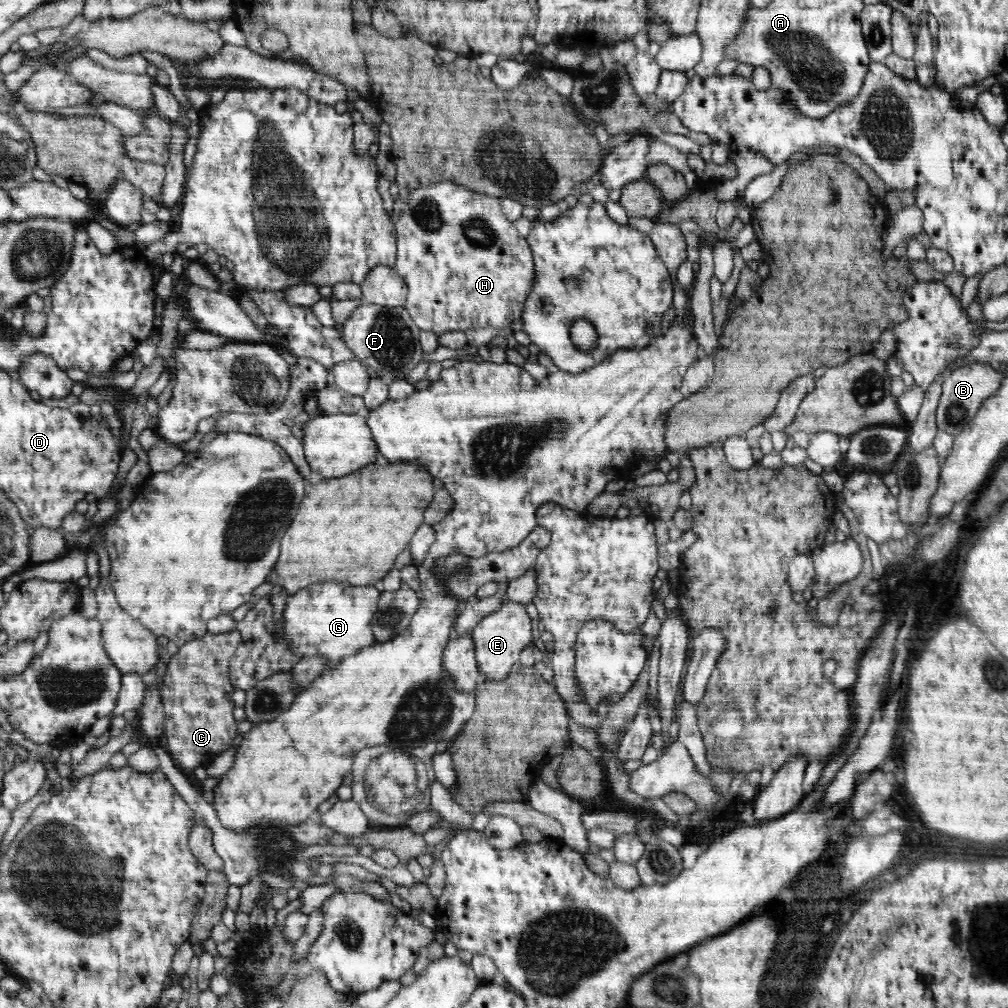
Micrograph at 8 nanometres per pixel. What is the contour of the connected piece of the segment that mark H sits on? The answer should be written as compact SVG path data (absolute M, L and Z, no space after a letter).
M438 182L438 184L430 184L430 186L412 191L412 194L404 199L404 204L402 214L394 221L397 252L396 264L394 264L393 269L406 283L407 301L405 307L418 328L435 332L438 335L447 332L465 332L473 326L480 326L480 328L493 326L501 329L502 326L510 328L512 324L519 324L526 297L531 291L535 277L534 257L532 257L532 251L530 251L530 245L526 243L525 236L518 233L514 223L510 222L504 214L499 199L486 196L486 194L476 194L476 192L466 190L464 186L454 184L454 182Z

